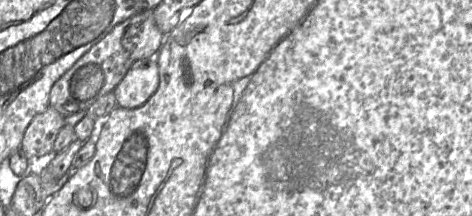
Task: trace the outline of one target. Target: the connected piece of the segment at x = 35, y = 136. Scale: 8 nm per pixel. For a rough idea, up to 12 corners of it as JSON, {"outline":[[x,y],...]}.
{"outline":[[50,106],[27,127],[26,157],[52,153],[65,117]]}

